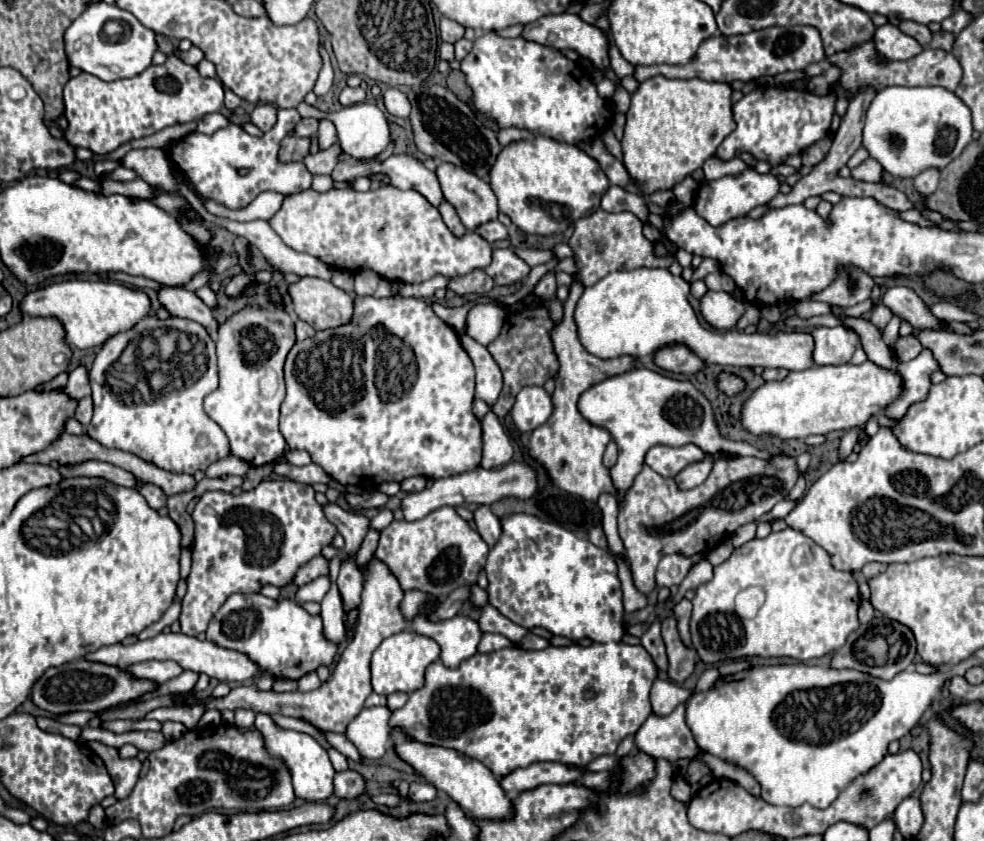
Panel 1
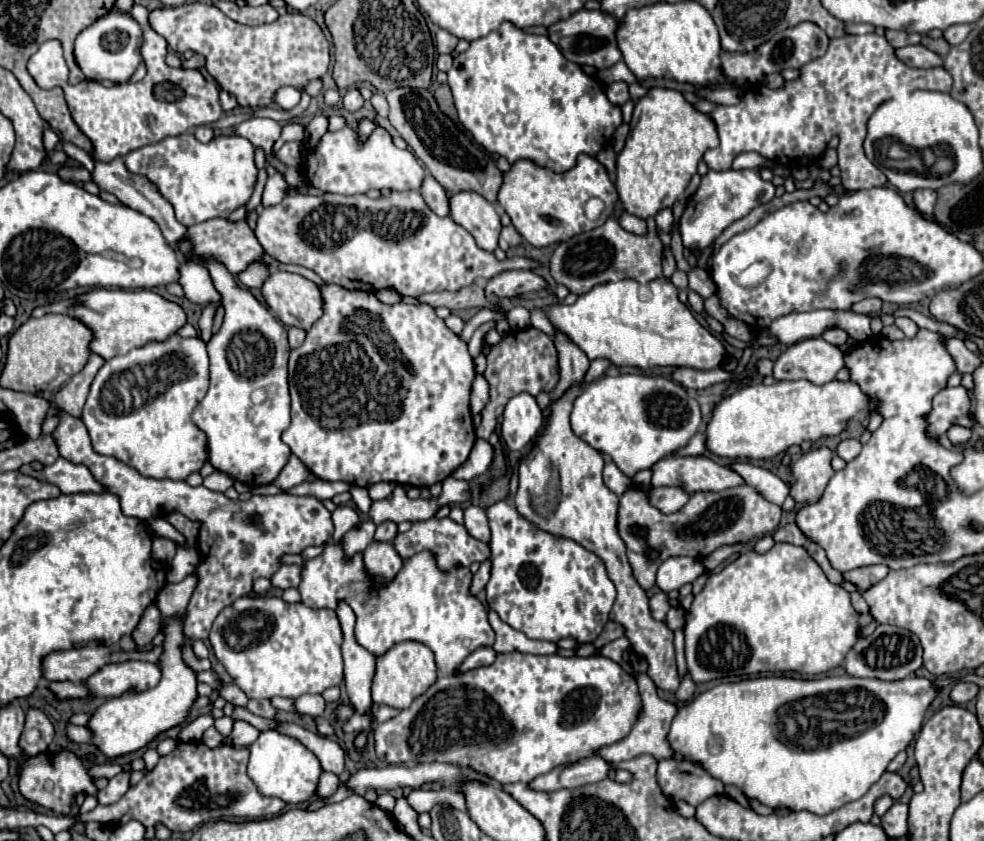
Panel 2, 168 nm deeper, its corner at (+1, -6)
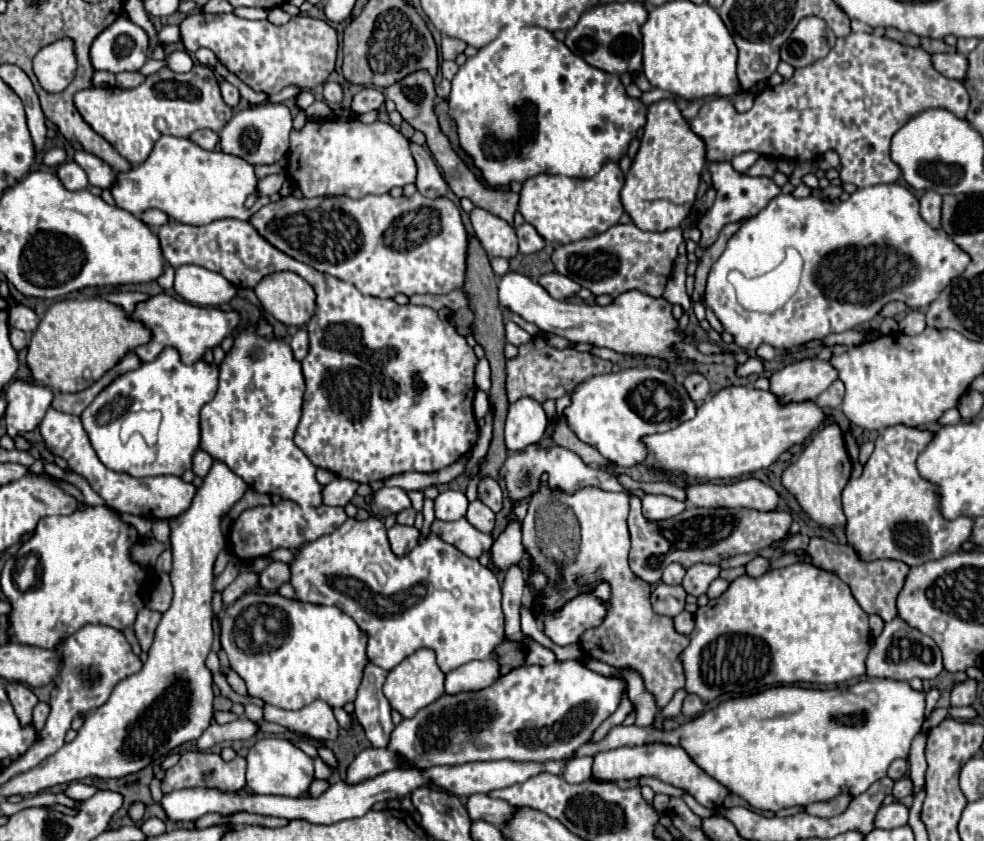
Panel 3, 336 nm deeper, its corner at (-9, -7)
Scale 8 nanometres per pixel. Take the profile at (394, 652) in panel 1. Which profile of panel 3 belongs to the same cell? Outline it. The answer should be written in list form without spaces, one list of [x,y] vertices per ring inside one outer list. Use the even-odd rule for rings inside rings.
[[[420,649],[396,665],[384,683],[384,695],[390,701],[392,709],[396,709],[402,717],[412,717],[422,707],[428,707],[444,693],[444,673],[436,665],[436,655],[432,649]]]

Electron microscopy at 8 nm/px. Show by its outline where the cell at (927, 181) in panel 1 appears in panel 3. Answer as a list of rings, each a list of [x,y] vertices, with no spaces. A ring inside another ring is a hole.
[[[926,191],[920,197],[920,215],[930,225],[940,229],[940,209],[942,209],[942,195],[936,191]]]

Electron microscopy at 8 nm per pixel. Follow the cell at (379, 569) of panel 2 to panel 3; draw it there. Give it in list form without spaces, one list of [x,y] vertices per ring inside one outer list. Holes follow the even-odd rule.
[[[394,525],[388,529],[388,539],[390,539],[390,545],[392,545],[392,551],[396,555],[406,555],[410,553],[416,543],[418,543],[418,535],[420,531],[416,527],[408,527],[408,525]]]

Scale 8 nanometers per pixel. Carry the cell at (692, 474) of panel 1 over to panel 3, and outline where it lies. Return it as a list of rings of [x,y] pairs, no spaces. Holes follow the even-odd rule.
[[[646,495],[642,499],[642,511],[648,521],[662,521],[676,517],[678,513],[684,511],[684,507],[686,505],[682,501],[676,501],[666,495]]]

